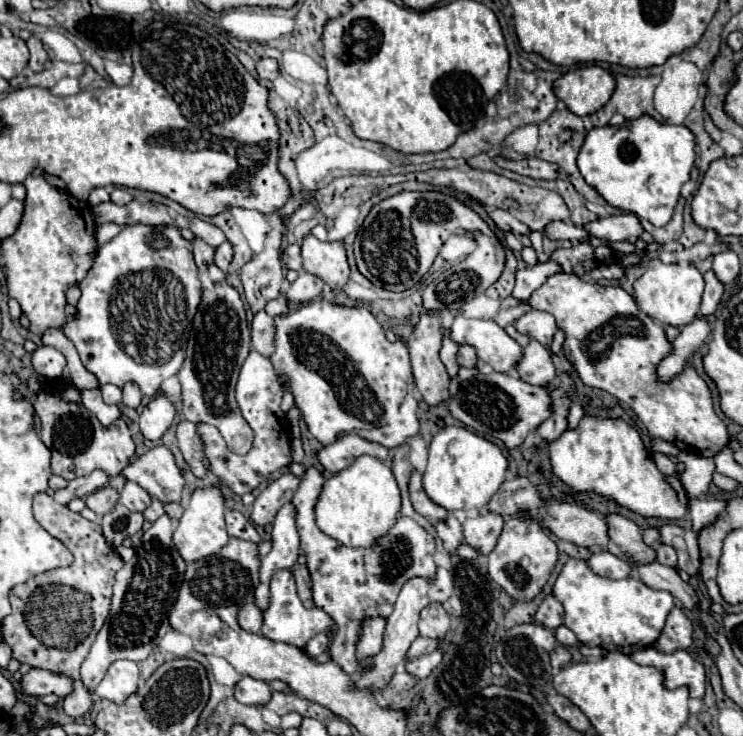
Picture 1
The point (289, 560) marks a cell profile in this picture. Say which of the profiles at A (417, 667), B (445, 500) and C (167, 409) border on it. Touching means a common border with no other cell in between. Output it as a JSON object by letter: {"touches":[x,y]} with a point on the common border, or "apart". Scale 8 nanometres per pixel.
{"A":"apart","B":"apart","C":"apart"}

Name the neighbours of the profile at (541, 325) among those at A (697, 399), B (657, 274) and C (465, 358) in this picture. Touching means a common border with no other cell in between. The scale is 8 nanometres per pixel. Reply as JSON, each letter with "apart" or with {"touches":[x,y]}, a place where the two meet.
{"A":{"touches":[549,313]},"B":"apart","C":"apart"}

